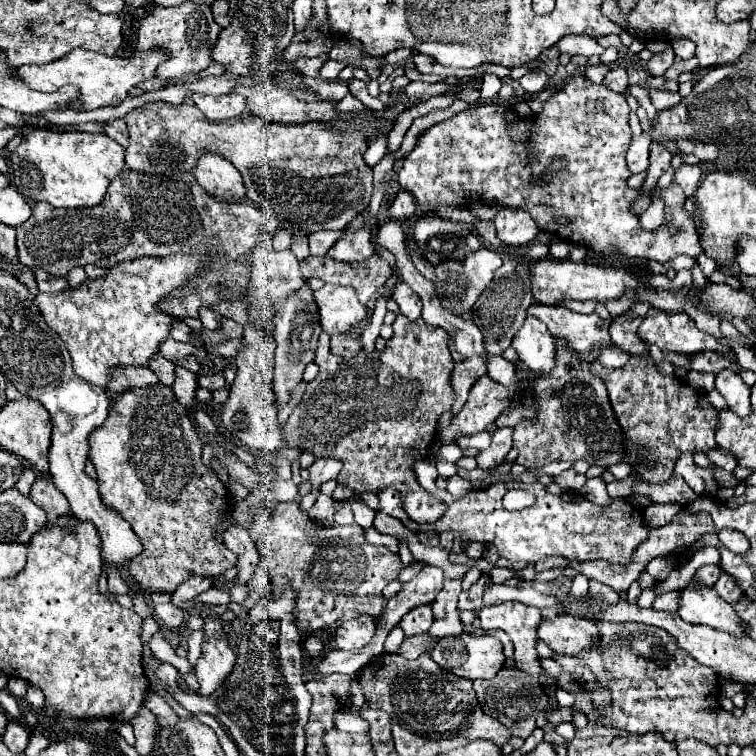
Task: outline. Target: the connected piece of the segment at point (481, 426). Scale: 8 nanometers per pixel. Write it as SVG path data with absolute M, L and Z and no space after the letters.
M480 377L474 383L474 389L470 391L470 397L464 403L462 411L452 417L448 427L440 431L440 443L452 445L460 435L474 435L484 431L488 423L496 421L496 417L508 407L508 389L490 377Z

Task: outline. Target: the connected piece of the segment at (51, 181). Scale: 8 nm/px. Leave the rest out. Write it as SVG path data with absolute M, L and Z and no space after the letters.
M26 129L26 139L12 151L12 185L32 201L46 201L54 207L94 207L114 177L124 171L124 147L104 133L54 133Z

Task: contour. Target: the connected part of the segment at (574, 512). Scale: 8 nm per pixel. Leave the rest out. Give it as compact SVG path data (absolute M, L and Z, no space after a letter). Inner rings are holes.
M430 455L426 461L418 463L418 483L422 485L424 491L439 498L446 505L446 513L428 525L418 525L414 523L404 507L402 507L402 493L396 489L384 489L380 497L380 511L400 519L404 525L408 525L412 531L446 531L452 529L454 533L462 533L468 541L490 541L496 545L498 555L506 557L510 561L538 561L544 557L566 557L566 559L576 559L580 563L584 561L598 561L604 559L612 565L628 565L632 561L634 551L638 549L640 543L644 543L650 537L650 523L638 511L638 507L630 505L628 499L616 497L612 499L610 505L596 507L590 499L578 493L560 493L552 495L548 489L540 483L492 483L488 489L478 489L470 491L462 499L454 499L448 495L448 491L441 490L434 483L438 472L436 461ZM434 471L434 473L432 473ZM510 487L522 487L528 493L536 497L536 503L528 509L522 511L506 511L502 507L502 497L506 489ZM598 511L598 513L596 513Z

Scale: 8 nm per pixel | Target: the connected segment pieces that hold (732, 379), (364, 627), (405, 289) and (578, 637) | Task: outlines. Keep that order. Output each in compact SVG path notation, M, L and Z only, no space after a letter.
M722 369L716 373L716 389L726 399L728 407L738 415L746 417L750 415L750 387L742 381L742 377L730 369Z
M358 615L346 623L342 623L336 629L336 639L338 639L338 649L344 651L360 651L366 643L370 643L370 639L376 633L376 619L374 617L366 617L366 615Z
M400 281L394 289L392 289L392 299L398 303L400 313L406 315L408 319L418 319L420 311L422 311L422 301L418 297L418 293L414 293L410 289L408 283Z
M558 615L552 621L544 619L542 625L538 625L538 637L552 651L562 655L590 651L600 645L600 631L596 623L572 615Z

